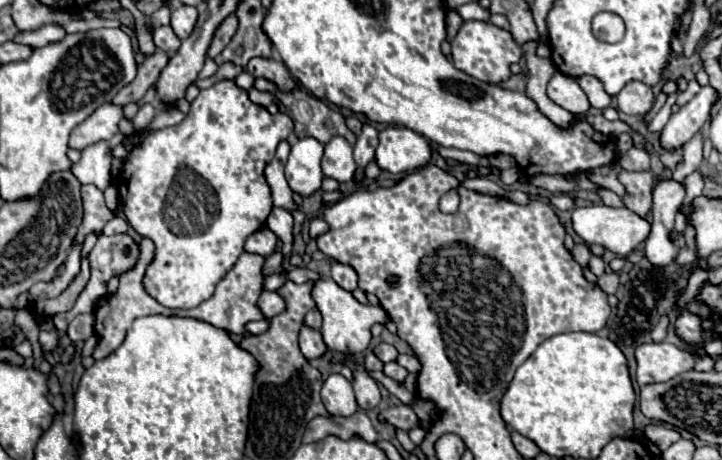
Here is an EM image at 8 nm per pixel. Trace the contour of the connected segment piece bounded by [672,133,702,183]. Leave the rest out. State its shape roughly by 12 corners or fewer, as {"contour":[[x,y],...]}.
{"contour":[[702,133],[684,145],[684,163],[672,179],[684,183],[702,163]]}

